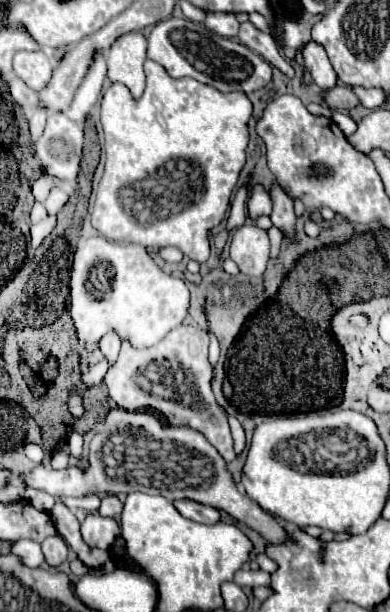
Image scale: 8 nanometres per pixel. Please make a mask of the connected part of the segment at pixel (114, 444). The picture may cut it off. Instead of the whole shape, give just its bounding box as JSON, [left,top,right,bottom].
[25,407,287,543]

